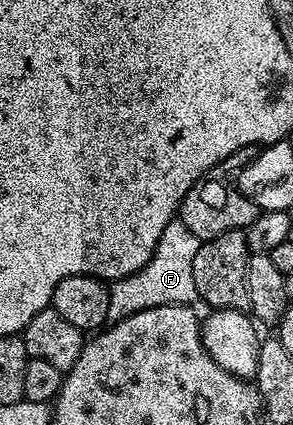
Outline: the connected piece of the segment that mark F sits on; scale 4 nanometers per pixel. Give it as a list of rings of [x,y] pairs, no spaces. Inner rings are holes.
[[[171,221],[161,232],[161,240],[157,240],[157,248],[153,248],[153,256],[149,256],[145,268],[110,283],[107,322],[120,322],[137,312],[145,312],[145,308],[191,306],[199,297],[197,284],[193,284],[193,259],[199,244],[199,238],[183,222]]]

